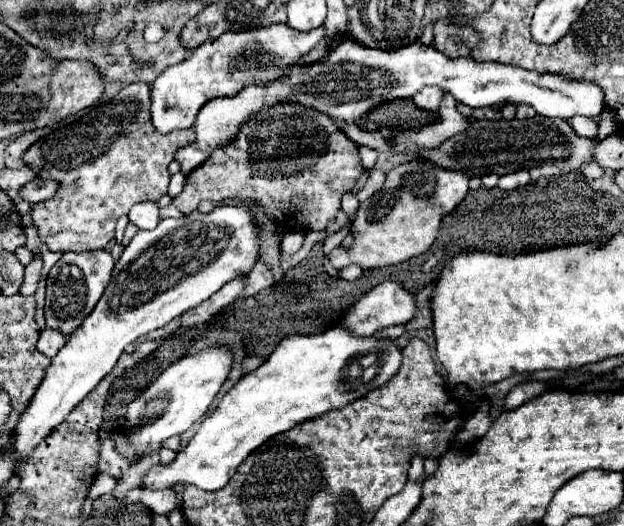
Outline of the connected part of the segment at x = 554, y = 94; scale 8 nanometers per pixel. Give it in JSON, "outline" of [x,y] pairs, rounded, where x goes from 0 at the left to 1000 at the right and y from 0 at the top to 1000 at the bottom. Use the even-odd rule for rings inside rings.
{"outline":[[[554,72],[529,103],[522,103],[522,110],[503,122],[471,122],[471,129],[465,125],[462,133],[462,141],[439,156],[401,160],[381,171],[375,183],[356,183],[330,194],[308,240],[314,266],[279,293],[279,304],[288,312],[288,327],[301,335],[308,323],[327,312],[343,285],[365,278],[397,224],[458,194],[503,205],[516,217],[526,217],[532,228],[548,232],[574,232],[606,198],[635,186],[660,186],[679,163],[702,163],[753,205],[846,198],[869,221],[897,221],[904,228],[920,221],[955,224],[968,202],[968,171],[949,152],[904,148],[901,141],[881,137],[865,141],[801,118],[766,118],[760,110],[724,114],[676,80],[660,80],[641,95],[603,95]]]}

